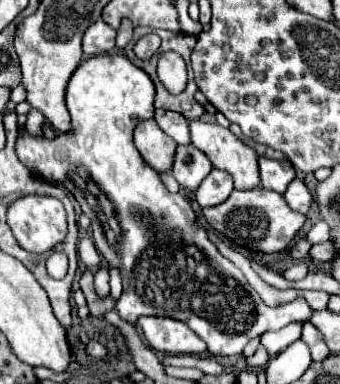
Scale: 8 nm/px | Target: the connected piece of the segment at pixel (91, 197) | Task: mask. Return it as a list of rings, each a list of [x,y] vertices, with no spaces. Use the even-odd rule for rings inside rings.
[[[103,53],[83,61],[71,75],[65,93],[65,105],[71,113],[71,131],[57,139],[38,139],[29,134],[26,126],[17,136],[17,155],[37,177],[61,183],[73,193],[83,213],[91,219],[91,231],[97,251],[107,259],[109,267],[119,267],[123,277],[123,293],[117,301],[119,317],[137,323],[143,315],[163,315],[185,321],[205,343],[213,355],[241,355],[251,337],[261,337],[269,329],[281,329],[293,321],[303,321],[311,315],[305,299],[269,307],[259,293],[247,283],[245,275],[219,253],[199,225],[191,203],[181,193],[169,193],[139,151],[133,145],[133,129],[137,121],[153,117],[155,87],[149,75],[135,67],[125,55]]]

